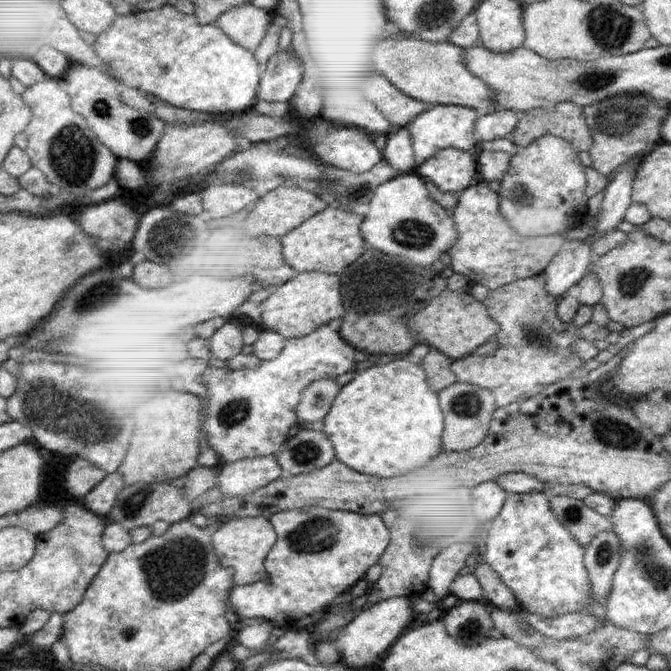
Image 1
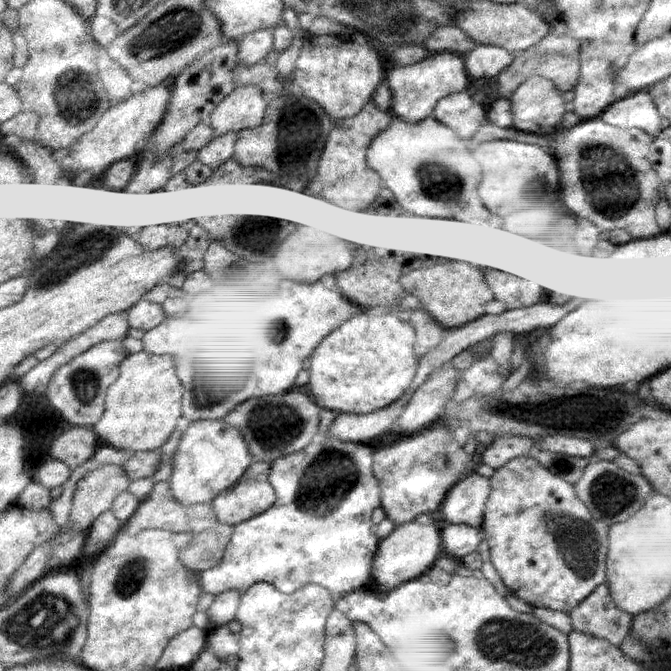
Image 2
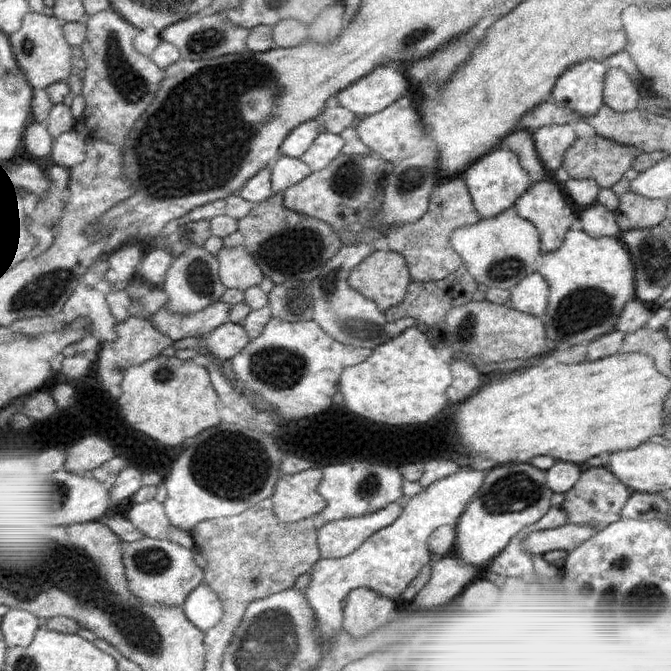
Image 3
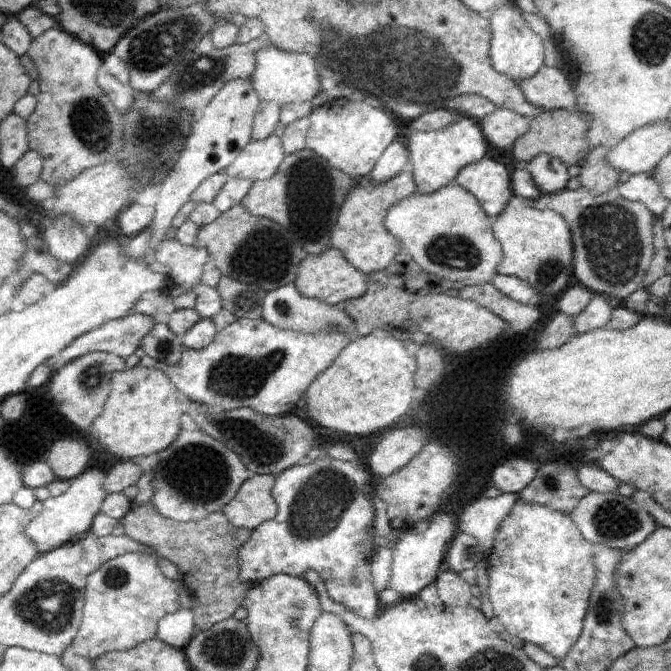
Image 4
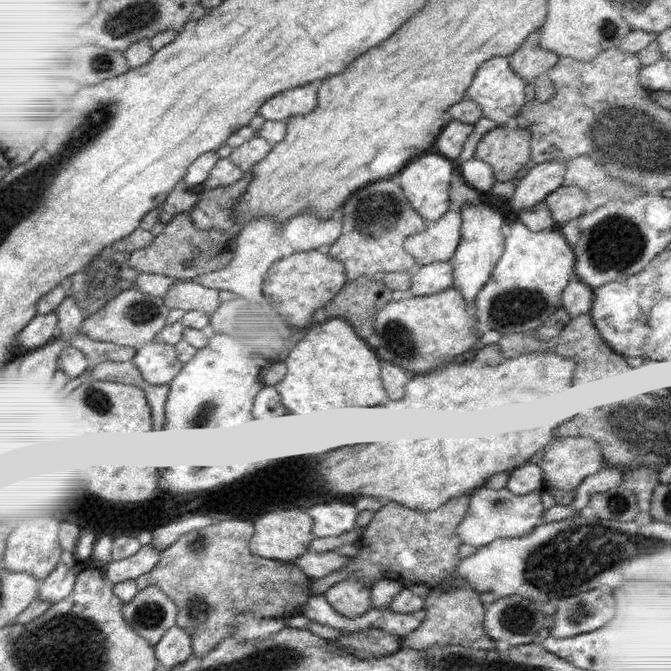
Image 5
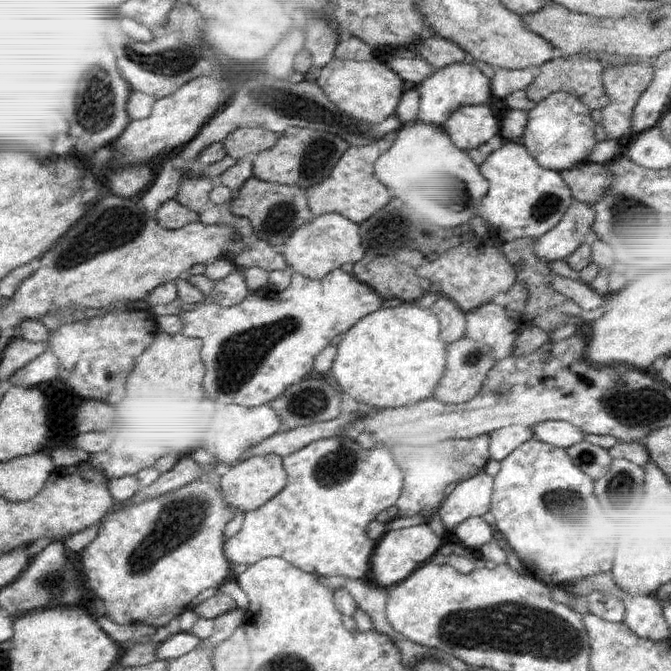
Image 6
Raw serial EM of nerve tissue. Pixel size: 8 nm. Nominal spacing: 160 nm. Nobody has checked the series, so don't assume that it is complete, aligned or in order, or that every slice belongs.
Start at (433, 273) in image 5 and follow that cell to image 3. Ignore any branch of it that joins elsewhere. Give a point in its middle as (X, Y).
(530, 297)

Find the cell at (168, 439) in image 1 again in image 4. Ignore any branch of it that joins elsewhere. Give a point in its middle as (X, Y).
(143, 417)

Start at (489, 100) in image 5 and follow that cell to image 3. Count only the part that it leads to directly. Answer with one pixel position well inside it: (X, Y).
(580, 90)

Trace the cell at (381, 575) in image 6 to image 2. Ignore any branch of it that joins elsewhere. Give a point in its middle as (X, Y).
(410, 551)

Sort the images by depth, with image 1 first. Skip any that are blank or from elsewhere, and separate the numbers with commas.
1, 6, 2, 4, 3, 5

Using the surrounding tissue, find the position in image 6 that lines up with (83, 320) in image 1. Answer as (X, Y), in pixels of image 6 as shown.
(99, 255)

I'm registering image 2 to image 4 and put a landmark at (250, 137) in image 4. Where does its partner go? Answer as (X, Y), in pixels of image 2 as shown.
(236, 83)

